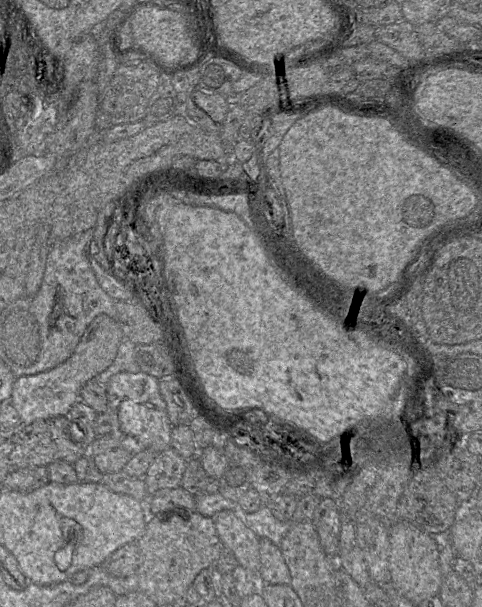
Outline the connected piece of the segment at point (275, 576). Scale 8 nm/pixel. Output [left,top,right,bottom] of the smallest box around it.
[260,538,291,585]

